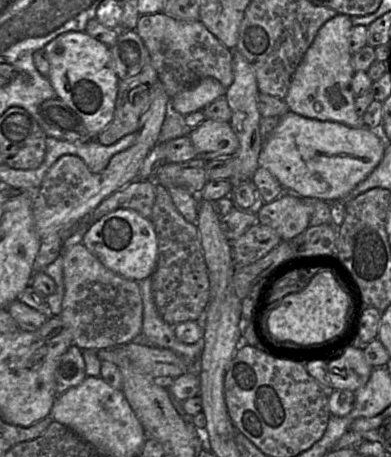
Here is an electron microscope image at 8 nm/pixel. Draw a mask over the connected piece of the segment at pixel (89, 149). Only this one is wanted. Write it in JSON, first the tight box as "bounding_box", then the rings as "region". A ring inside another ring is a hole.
{"bounding_box":[75,132,136,173],"region":[[[136,132],[128,134],[112,145],[103,145],[91,139],[77,146],[75,156],[81,158],[93,173],[102,172],[109,164],[111,158],[129,147],[136,141]]]}

